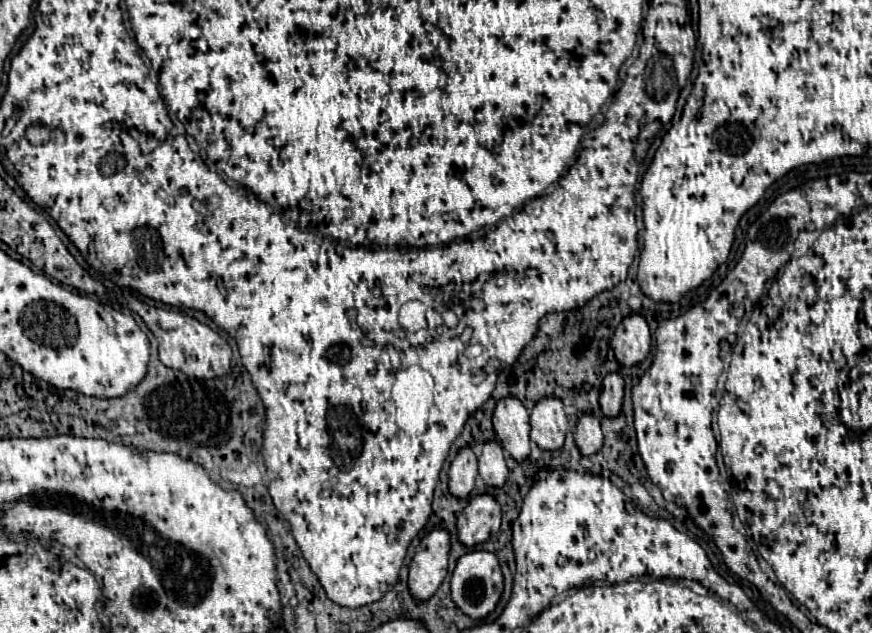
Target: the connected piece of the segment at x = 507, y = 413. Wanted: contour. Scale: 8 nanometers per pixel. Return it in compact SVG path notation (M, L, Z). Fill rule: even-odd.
M501 399L493 413L493 427L497 441L511 453L515 461L523 461L529 455L529 413L519 399Z

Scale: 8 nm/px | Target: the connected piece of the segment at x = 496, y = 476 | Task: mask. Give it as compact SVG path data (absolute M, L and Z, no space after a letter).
M489 441L483 445L479 457L479 475L489 487L503 487L507 479L507 465L503 459L503 449L497 441Z

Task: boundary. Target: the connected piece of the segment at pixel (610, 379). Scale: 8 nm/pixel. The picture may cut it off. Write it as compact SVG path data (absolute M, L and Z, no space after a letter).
M609 373L603 381L603 389L599 395L601 413L605 417L617 417L623 401L623 379L619 373Z

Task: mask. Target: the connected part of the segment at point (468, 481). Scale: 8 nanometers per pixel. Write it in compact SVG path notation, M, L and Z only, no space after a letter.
M463 447L449 469L449 491L453 497L463 499L469 497L471 489L475 487L477 477L477 457L471 447Z

